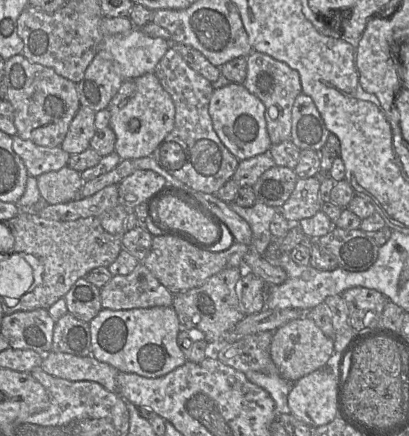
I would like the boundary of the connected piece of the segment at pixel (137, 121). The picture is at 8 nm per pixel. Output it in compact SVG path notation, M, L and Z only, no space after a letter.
M154 73L125 79L107 109L110 113L109 127L116 135L115 152L121 160L153 156L156 147L174 126L174 103Z

